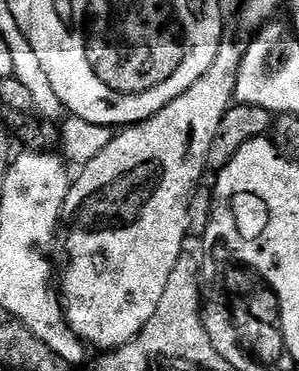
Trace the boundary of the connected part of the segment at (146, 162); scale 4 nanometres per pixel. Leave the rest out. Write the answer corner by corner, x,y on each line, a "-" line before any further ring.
230,36
223,37
212,68
208,68
208,72
204,72
204,76
200,76
200,80
196,80
196,84
192,84
192,88
188,88
188,92
176,96
176,100
172,100
164,108
160,108
160,112
156,112
148,120
138,122
135,126
119,129
115,133
112,144
108,144
108,148
104,148
104,152
100,152
100,156
96,156
96,160
81,167
77,171
78,178
76,174
76,177
71,181
70,191
66,197
66,203
62,205
61,213
61,217
66,218
67,230
66,271
63,274
61,271
60,274
60,297
62,309
66,311
66,322
72,328
75,336
82,339
87,347
95,346
98,352
116,350
119,346
128,344
144,328
144,324
148,324
148,320
152,320
152,312
156,312
156,304
160,304
160,296
164,296
164,287
168,285
168,276
172,276
173,259
183,253
185,246
182,245
185,244
186,238
188,239
186,225
188,224
190,197
194,195
194,189
203,181
202,173
207,173
208,148
212,148
212,140
216,136
216,128
220,128
220,120
224,120
224,112
232,105
240,64
245,54
244,42
238,38
230,38

